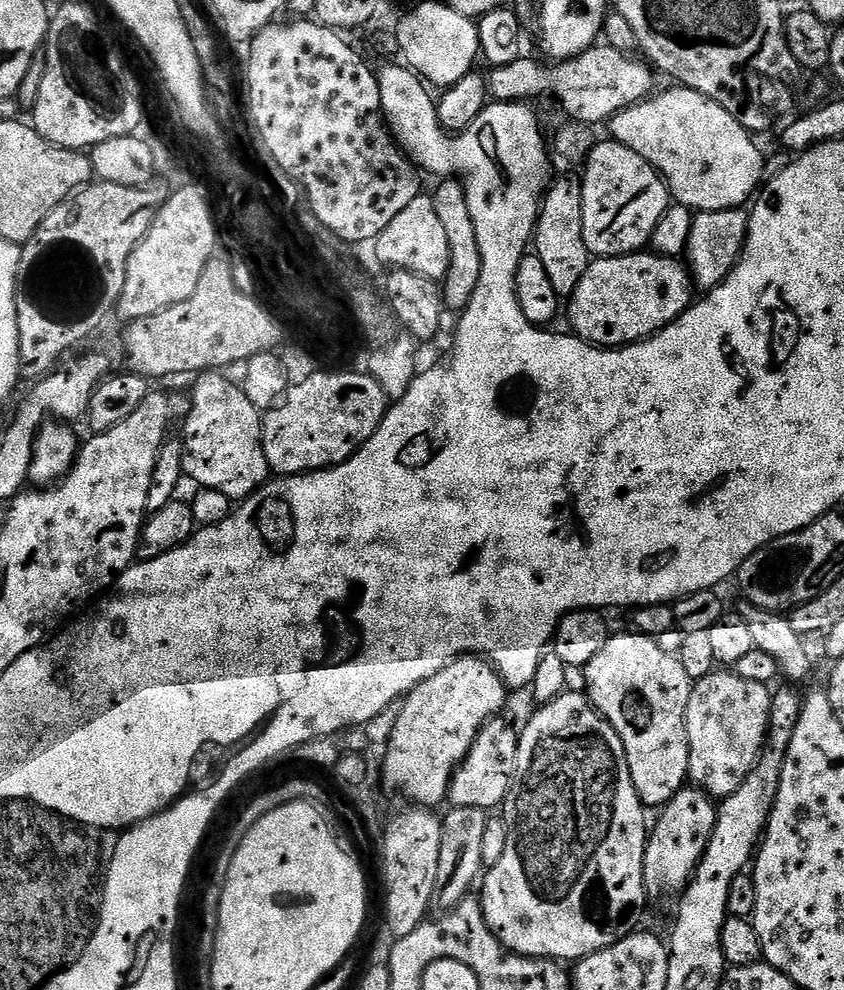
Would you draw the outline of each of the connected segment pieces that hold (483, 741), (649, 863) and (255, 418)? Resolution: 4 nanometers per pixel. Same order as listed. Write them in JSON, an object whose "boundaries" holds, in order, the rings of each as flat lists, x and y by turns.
{"boundaries":[[[504,718,487,720,480,733,476,735,470,754,452,774,452,784,448,788,451,807,474,806,485,810,499,809,512,793,512,785,516,783,519,741,517,729,512,729]],[[685,786,659,813,648,833,644,855,644,886,649,897,683,893,691,880,714,830,717,805,702,788]],[[209,370,195,377,192,405,187,405,183,417,183,475,200,488,218,490,218,494,226,494,233,502,243,502,270,479,262,442,264,422,261,409,246,398,243,387,224,376,227,375]]]}

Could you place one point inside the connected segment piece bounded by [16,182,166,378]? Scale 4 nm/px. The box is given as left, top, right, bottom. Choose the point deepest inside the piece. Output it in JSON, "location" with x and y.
{"location":[72,270]}

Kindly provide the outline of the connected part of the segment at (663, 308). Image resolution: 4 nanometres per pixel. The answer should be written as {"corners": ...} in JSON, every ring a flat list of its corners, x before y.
{"corners":[[641,250,631,256,591,261,566,304,571,331,593,346,613,349,637,344,673,324,694,303,691,272,679,259]]}

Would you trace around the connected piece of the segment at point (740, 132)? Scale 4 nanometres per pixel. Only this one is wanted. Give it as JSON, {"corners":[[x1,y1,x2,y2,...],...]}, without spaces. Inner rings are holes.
{"corners":[[672,86,669,92,664,92,661,96,659,94,653,94,647,100,642,100,638,104,632,104,626,110,622,110,618,115,612,117,610,127,612,127,612,132,610,132,611,139,617,140,622,146,630,146,630,150,634,150,634,154,642,154,642,158,646,158,646,162,654,165,656,171,663,176,664,183,668,186,671,199,684,208,691,208,693,213,713,212,714,210,726,210,727,208,743,209,757,195,758,189,761,187,765,157,763,155,760,156,759,146,752,141,755,140,753,133,747,132,730,113,722,110,722,106,718,106,710,98,706,98,689,88]]}

